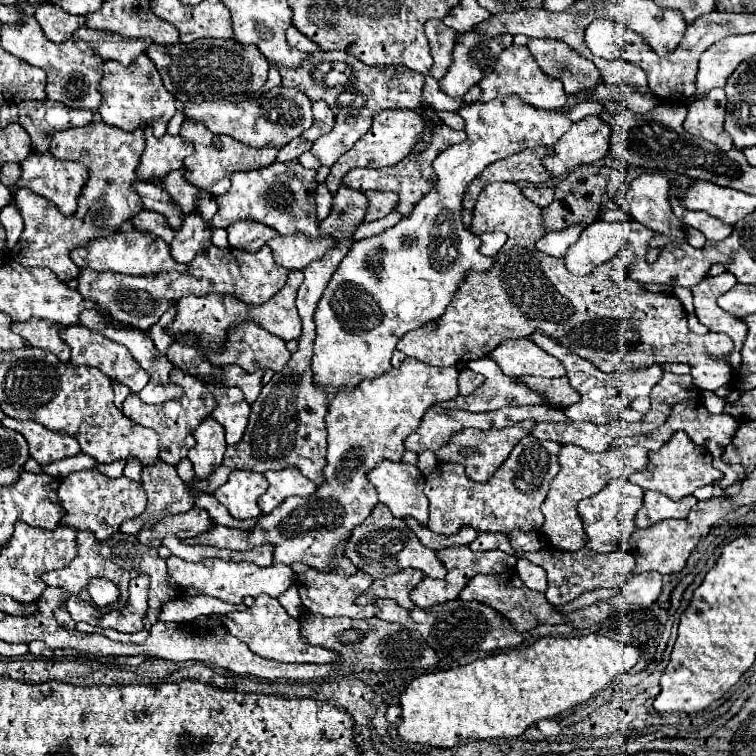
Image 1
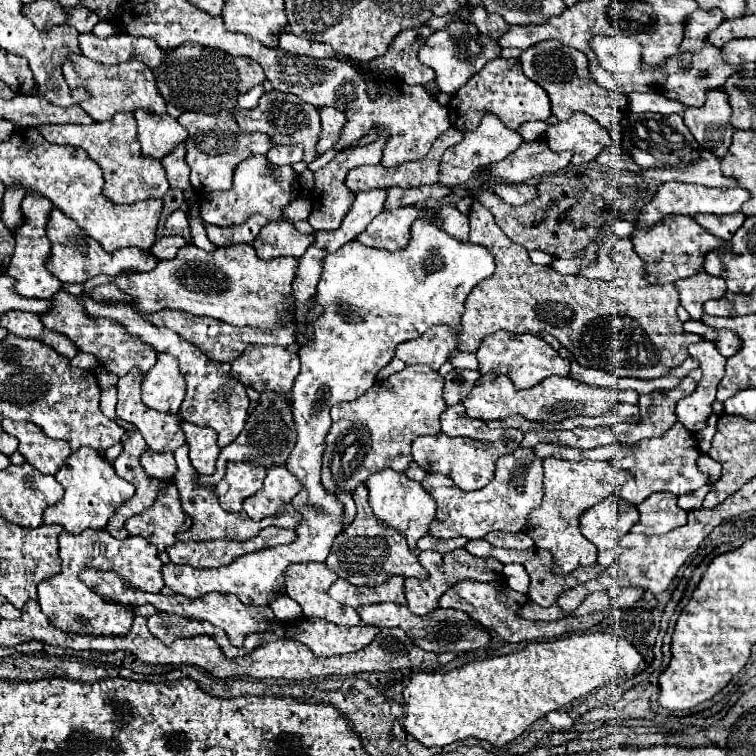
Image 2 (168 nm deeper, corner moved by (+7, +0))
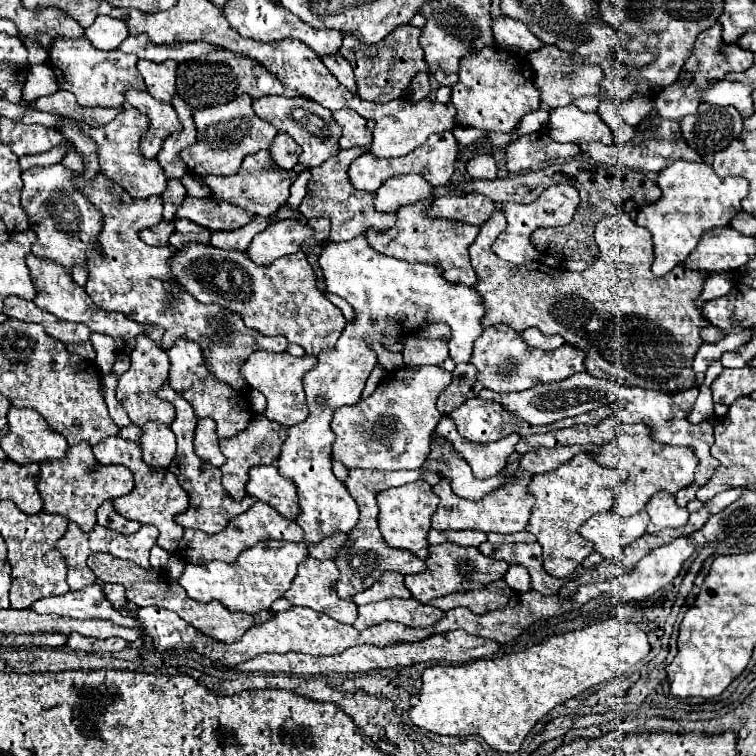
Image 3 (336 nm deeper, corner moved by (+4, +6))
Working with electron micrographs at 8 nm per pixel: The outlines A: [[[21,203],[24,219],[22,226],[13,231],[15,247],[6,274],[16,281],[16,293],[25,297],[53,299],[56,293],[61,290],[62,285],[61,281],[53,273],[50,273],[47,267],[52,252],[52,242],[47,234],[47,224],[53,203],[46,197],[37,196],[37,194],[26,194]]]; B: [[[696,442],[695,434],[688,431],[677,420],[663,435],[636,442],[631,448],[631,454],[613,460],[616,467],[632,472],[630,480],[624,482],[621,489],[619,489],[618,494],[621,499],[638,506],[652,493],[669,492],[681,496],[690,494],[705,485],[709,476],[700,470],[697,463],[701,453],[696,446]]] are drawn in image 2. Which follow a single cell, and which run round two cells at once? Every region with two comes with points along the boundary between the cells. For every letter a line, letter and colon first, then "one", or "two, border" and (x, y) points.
A: one
B: one

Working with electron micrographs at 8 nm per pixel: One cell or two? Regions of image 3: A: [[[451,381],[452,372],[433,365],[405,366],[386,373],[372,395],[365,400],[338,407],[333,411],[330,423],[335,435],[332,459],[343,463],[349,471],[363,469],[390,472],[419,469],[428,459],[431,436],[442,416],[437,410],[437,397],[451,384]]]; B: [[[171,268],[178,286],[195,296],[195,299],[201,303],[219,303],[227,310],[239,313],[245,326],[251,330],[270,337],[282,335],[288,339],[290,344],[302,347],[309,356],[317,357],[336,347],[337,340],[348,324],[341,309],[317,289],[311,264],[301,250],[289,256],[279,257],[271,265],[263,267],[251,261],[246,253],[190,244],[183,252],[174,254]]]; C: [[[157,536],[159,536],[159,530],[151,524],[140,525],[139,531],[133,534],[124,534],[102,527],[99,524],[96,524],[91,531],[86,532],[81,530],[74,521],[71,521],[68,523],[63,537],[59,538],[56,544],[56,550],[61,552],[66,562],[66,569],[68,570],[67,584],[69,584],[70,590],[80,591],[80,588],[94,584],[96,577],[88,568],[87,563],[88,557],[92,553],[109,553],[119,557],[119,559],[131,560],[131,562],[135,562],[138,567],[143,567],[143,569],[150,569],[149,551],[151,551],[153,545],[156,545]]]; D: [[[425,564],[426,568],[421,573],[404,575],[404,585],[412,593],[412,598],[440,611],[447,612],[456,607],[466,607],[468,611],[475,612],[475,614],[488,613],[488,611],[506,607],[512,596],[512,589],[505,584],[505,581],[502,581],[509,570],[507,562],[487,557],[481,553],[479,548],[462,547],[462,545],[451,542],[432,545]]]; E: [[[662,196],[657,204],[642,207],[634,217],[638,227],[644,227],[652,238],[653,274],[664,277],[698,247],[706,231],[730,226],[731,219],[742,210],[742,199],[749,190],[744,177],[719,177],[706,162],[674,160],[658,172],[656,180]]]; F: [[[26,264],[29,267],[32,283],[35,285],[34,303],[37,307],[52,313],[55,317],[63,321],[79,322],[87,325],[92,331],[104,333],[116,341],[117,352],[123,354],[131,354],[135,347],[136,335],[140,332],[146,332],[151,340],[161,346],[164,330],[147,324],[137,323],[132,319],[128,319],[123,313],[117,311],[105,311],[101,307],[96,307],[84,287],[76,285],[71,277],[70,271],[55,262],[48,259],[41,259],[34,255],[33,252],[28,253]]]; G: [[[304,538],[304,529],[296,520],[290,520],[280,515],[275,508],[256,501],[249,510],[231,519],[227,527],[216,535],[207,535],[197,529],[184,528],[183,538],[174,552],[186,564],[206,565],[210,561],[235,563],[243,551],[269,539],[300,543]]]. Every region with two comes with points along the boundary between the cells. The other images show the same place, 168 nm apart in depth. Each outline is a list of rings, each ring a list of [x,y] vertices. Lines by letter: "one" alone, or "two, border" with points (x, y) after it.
A: one
B: one
C: one
D: two, border (501, 580), (491, 582), (478, 589), (455, 591), (443, 596), (437, 596), (428, 603)
E: one
F: one
G: one

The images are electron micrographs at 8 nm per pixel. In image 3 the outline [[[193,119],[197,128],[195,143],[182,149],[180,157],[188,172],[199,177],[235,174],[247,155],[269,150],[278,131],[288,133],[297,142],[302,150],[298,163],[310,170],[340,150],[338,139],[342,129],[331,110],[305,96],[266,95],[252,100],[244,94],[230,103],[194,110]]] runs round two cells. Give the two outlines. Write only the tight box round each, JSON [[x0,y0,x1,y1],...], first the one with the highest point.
[[180,95,278,175],[252,95,342,170]]

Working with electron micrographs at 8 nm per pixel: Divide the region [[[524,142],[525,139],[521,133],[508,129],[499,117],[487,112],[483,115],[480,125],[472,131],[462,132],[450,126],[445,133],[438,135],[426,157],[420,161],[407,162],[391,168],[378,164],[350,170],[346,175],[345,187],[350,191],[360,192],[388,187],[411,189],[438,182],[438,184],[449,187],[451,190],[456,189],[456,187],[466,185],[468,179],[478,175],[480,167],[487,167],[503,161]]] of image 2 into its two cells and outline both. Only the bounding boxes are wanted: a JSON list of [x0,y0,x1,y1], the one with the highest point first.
[[437,112,525,190],[345,126,464,192]]

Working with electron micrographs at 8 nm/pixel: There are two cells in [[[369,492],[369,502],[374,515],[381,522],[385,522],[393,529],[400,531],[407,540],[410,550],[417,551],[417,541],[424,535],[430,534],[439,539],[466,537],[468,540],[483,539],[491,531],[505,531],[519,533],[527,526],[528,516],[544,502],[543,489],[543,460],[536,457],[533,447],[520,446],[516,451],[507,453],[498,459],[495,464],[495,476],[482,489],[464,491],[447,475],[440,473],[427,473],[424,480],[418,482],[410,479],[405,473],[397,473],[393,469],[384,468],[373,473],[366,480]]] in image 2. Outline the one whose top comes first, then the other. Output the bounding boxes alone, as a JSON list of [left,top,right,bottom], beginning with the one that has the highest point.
[[422,446,544,539],[366,468,436,551]]

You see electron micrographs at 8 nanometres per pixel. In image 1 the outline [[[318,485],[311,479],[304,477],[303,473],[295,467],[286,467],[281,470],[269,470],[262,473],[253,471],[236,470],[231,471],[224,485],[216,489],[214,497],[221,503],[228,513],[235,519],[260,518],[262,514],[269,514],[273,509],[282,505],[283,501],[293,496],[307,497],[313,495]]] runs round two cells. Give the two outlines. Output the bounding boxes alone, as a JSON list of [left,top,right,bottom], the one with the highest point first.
[[258,467,318,514],[214,471,268,519]]

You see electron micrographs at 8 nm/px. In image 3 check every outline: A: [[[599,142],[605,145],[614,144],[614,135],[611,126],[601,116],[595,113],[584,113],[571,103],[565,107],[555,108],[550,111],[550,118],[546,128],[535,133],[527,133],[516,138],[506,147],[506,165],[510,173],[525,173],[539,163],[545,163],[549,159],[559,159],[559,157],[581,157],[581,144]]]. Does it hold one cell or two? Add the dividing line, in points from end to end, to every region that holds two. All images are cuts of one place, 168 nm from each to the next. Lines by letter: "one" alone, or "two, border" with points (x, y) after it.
A: two, border (546, 128), (547, 132), (556, 141), (572, 142), (579, 146)

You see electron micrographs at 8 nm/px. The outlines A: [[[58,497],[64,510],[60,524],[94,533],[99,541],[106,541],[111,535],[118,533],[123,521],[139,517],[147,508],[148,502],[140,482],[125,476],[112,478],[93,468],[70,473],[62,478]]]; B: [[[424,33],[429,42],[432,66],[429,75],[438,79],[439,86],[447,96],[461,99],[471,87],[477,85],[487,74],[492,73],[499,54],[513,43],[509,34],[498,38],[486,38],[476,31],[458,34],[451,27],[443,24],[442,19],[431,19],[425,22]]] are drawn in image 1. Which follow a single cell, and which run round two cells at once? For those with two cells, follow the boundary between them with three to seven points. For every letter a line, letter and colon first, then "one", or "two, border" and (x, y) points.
A: one
B: two, border (459, 35), (453, 45), (451, 61), (446, 72), (439, 80)

